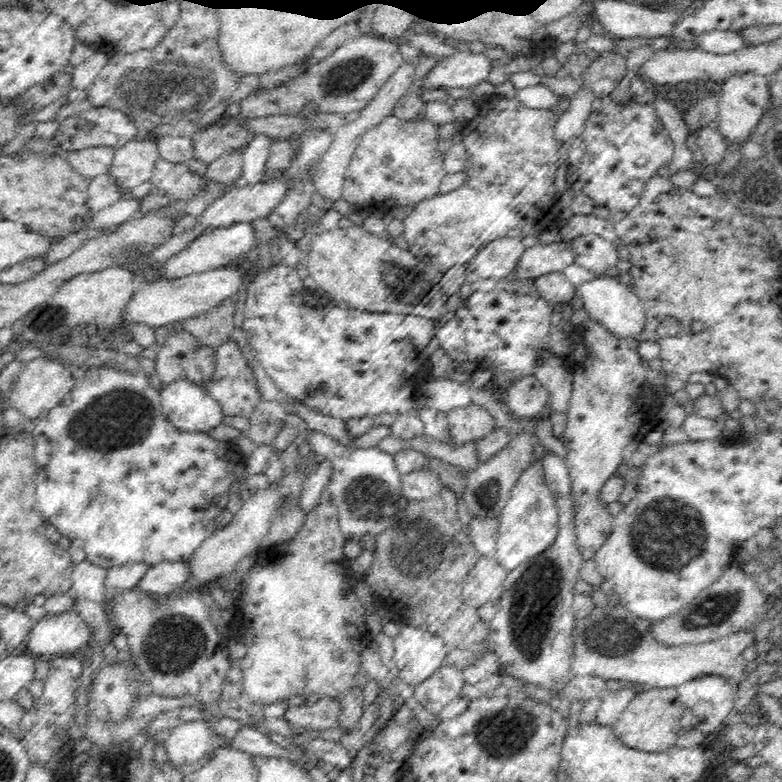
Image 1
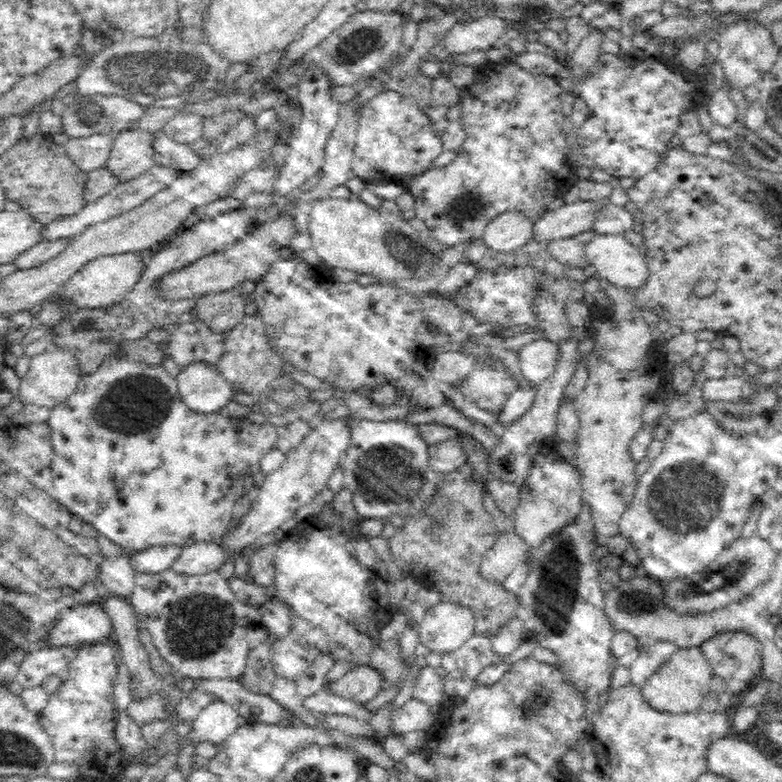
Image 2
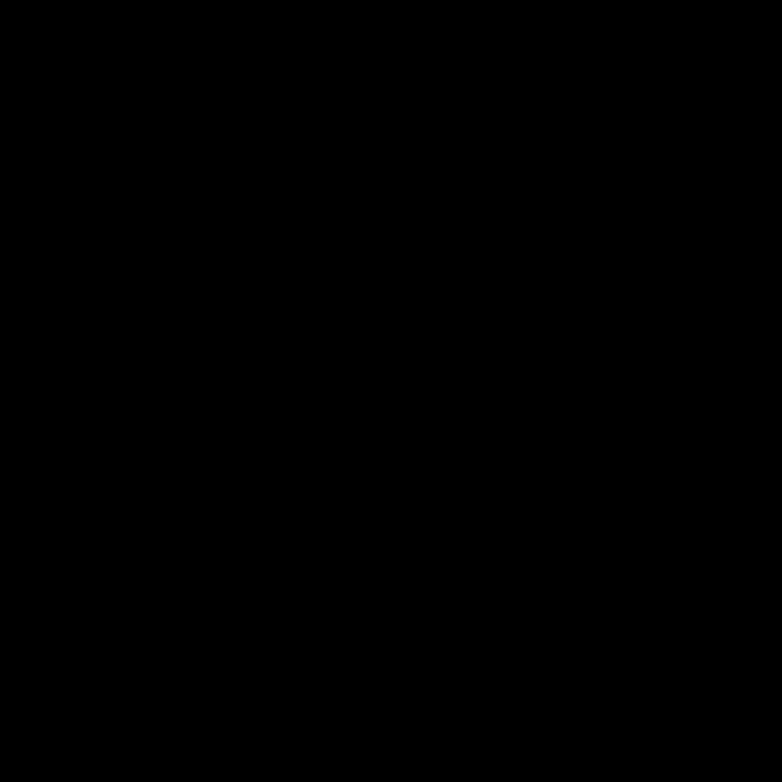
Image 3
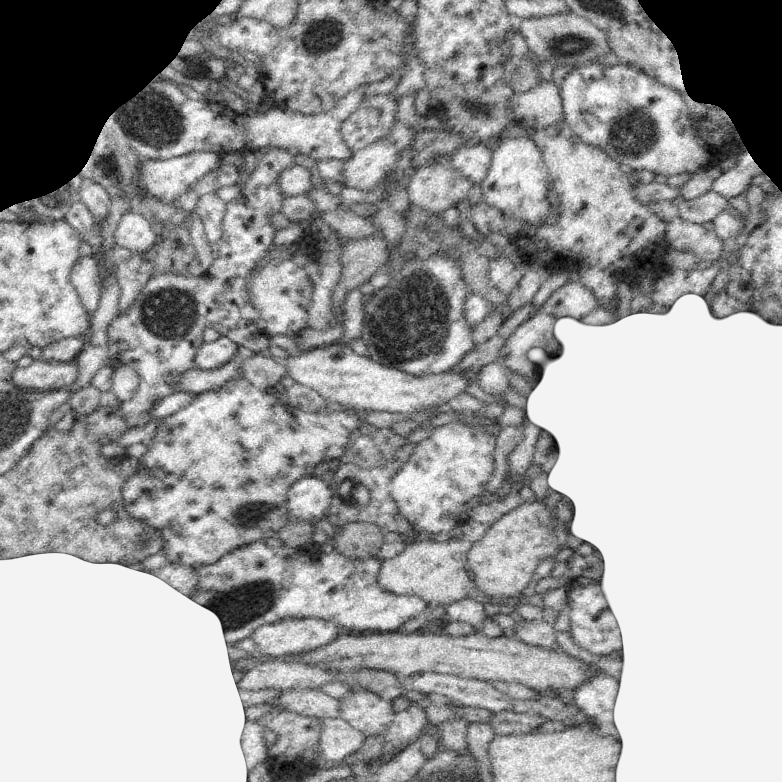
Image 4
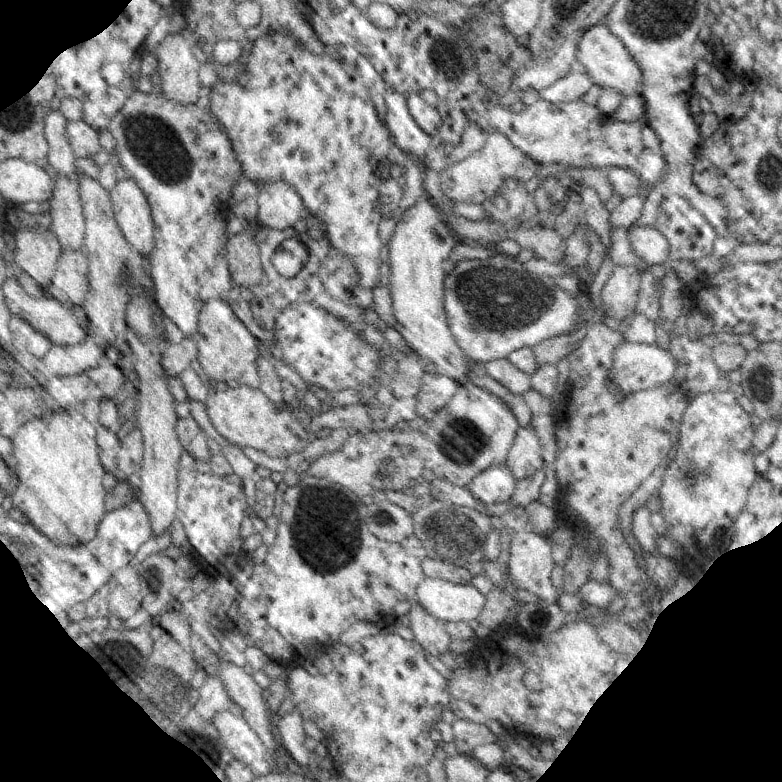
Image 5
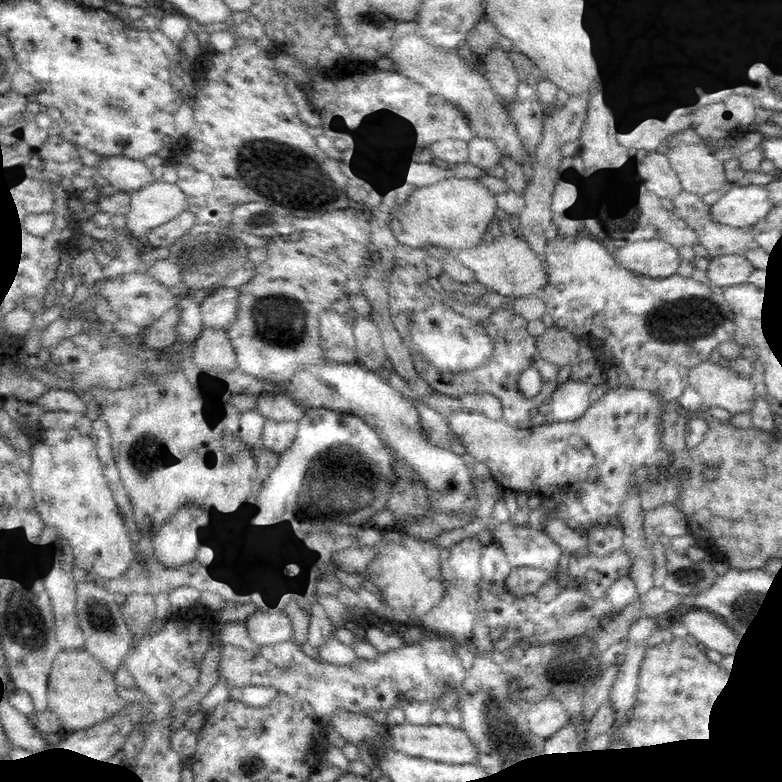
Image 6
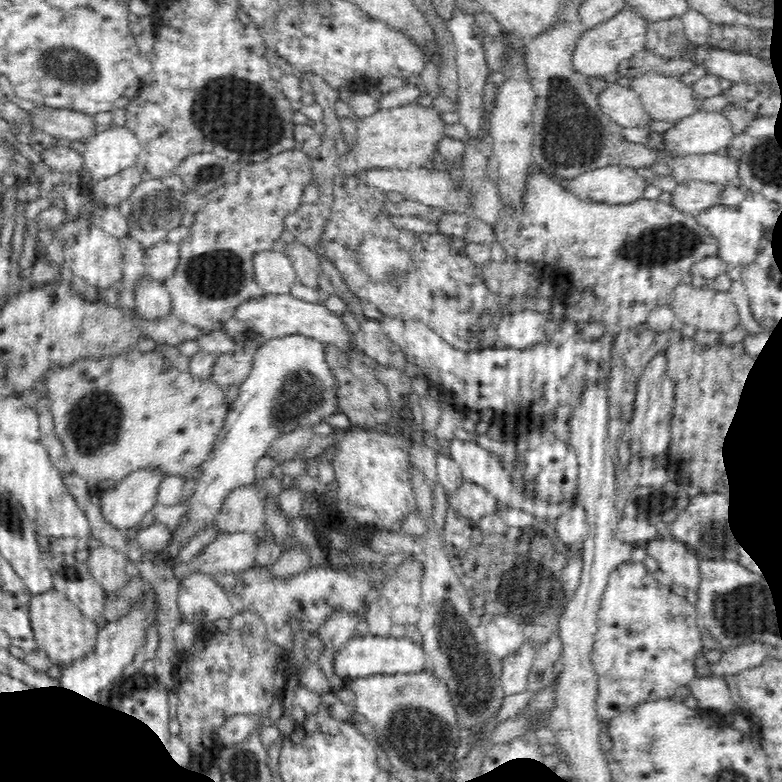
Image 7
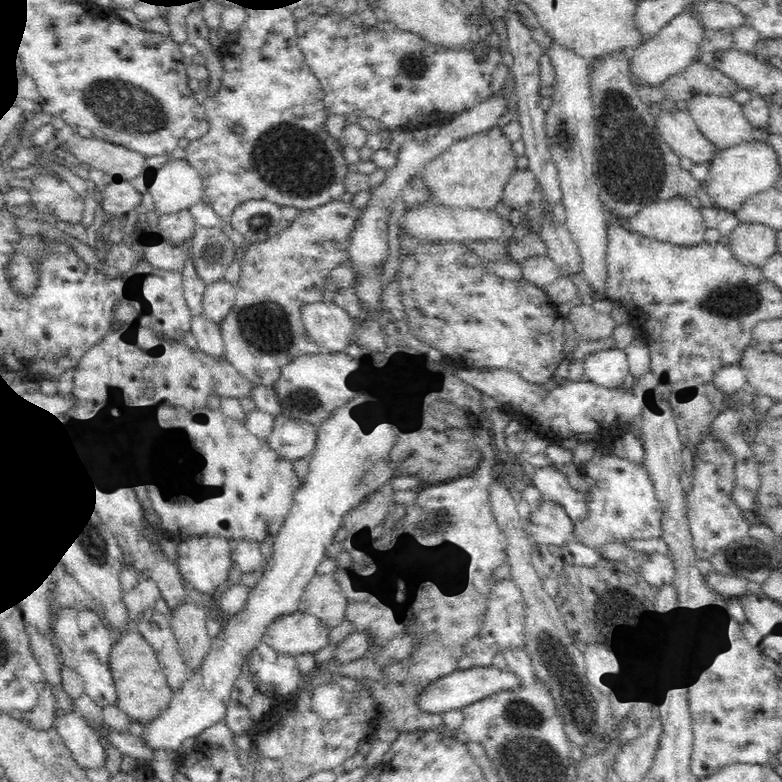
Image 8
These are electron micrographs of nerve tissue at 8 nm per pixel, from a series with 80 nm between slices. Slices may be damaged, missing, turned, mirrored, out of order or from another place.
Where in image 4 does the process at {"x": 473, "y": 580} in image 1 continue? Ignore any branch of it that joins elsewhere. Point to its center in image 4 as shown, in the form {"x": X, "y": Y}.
{"x": 435, "y": 187}

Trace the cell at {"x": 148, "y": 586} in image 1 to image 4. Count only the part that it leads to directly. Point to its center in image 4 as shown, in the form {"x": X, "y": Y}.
{"x": 211, "y": 356}

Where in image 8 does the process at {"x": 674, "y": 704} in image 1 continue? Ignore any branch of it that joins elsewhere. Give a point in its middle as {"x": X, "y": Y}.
{"x": 141, "y": 686}

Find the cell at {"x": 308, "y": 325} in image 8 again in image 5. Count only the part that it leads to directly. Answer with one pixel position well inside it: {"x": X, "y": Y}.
{"x": 437, "y": 390}

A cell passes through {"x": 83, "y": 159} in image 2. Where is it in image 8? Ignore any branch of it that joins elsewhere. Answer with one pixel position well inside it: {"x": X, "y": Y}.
{"x": 722, "y": 121}

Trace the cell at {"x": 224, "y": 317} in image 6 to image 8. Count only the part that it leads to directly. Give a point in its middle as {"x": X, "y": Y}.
{"x": 218, "y": 301}

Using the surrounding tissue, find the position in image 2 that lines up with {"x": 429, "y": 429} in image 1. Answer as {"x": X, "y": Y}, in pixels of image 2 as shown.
{"x": 444, "y": 400}

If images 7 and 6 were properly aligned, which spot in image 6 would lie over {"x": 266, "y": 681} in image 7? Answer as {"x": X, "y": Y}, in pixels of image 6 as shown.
{"x": 297, "y": 746}

